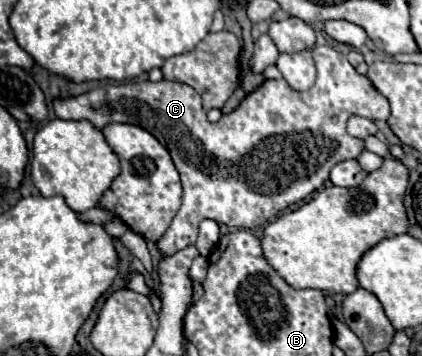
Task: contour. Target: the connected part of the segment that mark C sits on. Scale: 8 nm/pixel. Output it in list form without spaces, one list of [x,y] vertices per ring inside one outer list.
[[[316,46],[314,62],[318,68],[318,78],[310,90],[296,92],[288,86],[284,78],[264,80],[254,92],[246,94],[246,98],[234,112],[224,114],[216,124],[208,122],[200,96],[190,86],[172,80],[160,80],[154,84],[150,80],[120,86],[108,84],[76,98],[56,100],[54,112],[58,118],[64,120],[88,120],[96,128],[104,128],[110,122],[136,124],[146,128],[168,148],[176,170],[180,172],[184,196],[182,206],[174,216],[170,228],[154,246],[162,256],[172,256],[174,252],[196,242],[198,224],[206,218],[236,228],[258,228],[290,204],[308,198],[328,180],[330,170],[338,162],[356,158],[364,150],[364,142],[346,132],[346,120],[354,114],[372,120],[386,120],[390,116],[388,100],[372,86],[366,76],[358,74],[350,66],[344,54],[336,52],[330,46]]]

